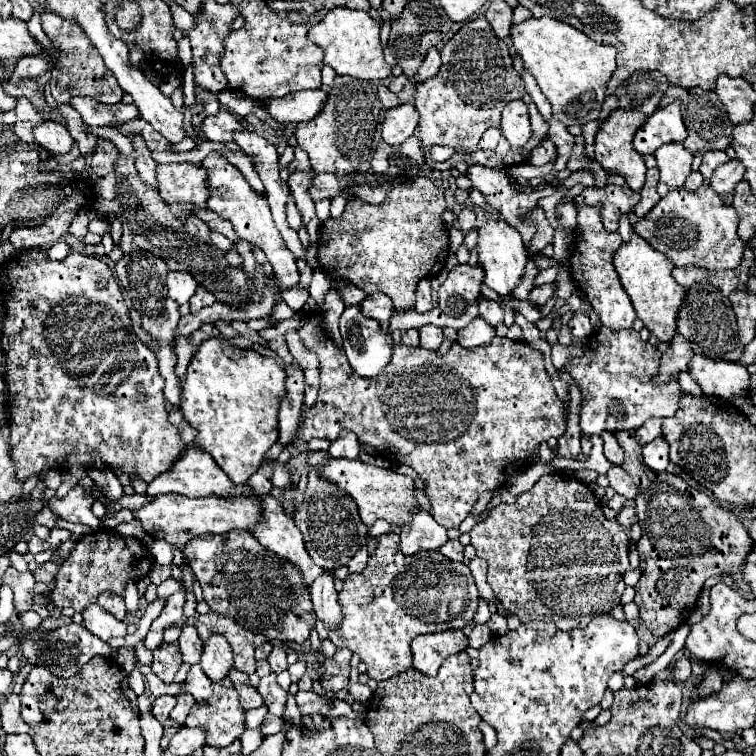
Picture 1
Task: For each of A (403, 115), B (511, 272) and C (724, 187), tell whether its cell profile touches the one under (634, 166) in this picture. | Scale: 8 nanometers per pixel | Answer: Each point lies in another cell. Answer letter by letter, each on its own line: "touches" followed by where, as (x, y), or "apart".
A: apart
B: apart
C: apart

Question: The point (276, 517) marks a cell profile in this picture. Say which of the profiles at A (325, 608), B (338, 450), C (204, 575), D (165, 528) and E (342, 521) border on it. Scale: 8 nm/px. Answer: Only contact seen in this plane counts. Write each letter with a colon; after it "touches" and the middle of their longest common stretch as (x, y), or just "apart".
A: touches (316, 578)
B: apart
C: touches (284, 560)
D: touches (260, 516)
E: touches (304, 545)

